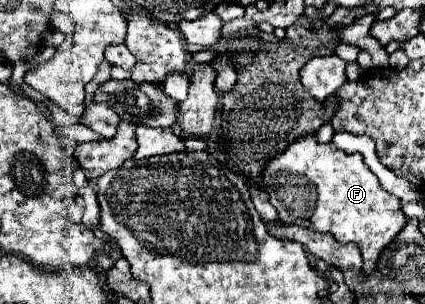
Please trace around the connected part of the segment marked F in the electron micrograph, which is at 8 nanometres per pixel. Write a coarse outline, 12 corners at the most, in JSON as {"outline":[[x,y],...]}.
{"outline":[[303,136],[263,188],[281,222],[355,242],[363,272],[405,228],[363,156]]}

